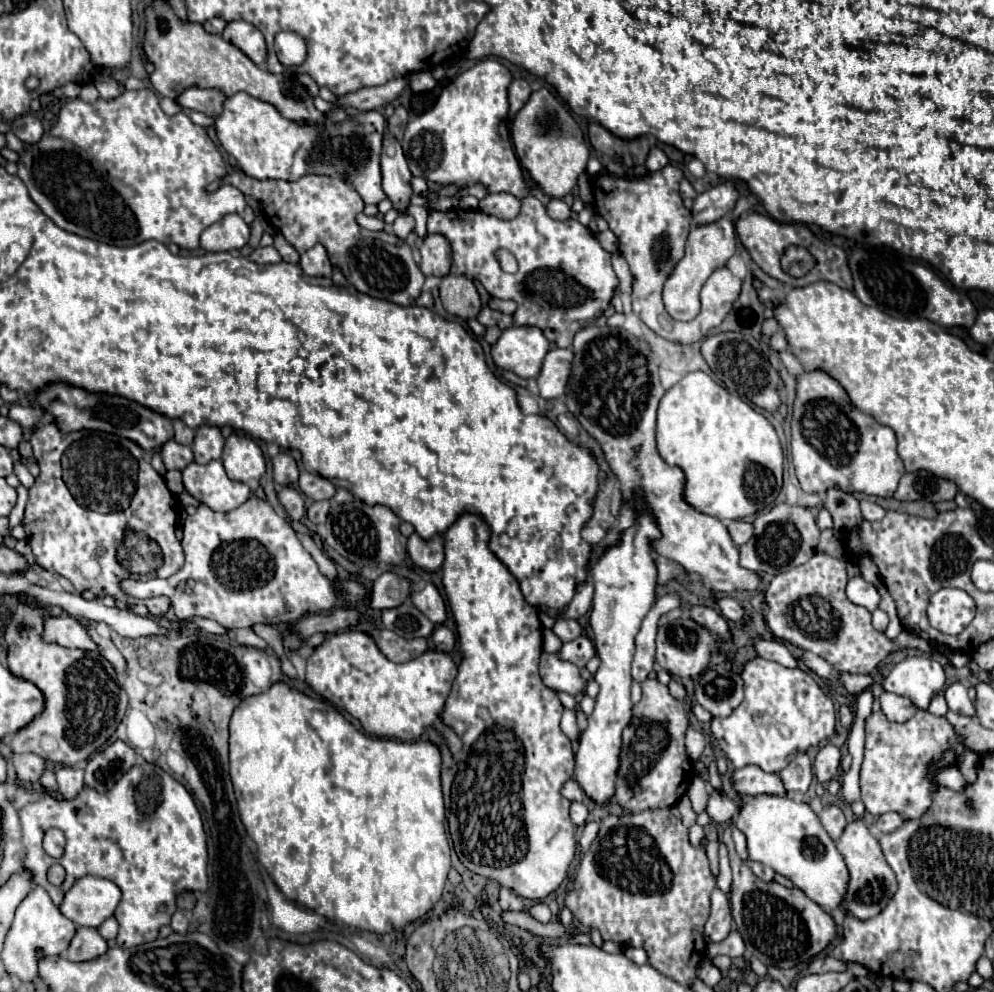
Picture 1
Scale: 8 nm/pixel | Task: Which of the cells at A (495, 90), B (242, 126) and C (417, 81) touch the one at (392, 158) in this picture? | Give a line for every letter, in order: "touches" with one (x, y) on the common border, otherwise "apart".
A: touches (406, 159)
B: touches (380, 167)
C: apart

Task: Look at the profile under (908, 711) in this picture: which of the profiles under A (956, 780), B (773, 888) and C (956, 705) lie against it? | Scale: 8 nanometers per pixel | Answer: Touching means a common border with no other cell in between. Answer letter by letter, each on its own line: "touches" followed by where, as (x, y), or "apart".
A: apart
B: apart
C: apart

